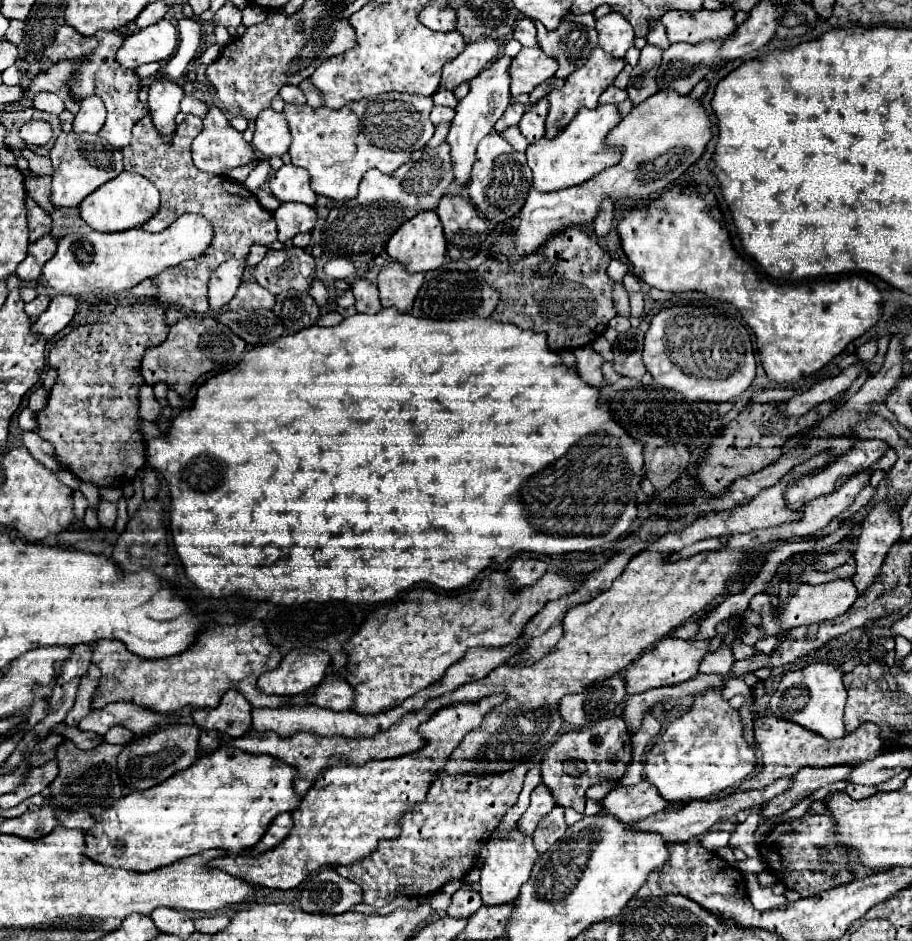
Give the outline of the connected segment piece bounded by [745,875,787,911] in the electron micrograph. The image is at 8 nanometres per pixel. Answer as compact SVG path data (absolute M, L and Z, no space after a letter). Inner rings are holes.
M745 875L745 881L747 881L749 899L755 909L767 911L767 909L775 909L775 907L781 907L787 903L787 899L783 895L775 895L775 893L771 893L769 887L761 887L757 881L757 875Z

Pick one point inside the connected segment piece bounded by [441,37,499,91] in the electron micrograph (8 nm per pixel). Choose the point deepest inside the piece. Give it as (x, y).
(480, 54)

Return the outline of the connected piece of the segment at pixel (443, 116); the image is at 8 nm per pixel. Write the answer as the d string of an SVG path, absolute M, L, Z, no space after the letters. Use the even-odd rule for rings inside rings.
M433 107L433 111L431 111L431 121L433 121L433 125L439 125L441 121L451 121L453 119L453 109L449 109L449 107Z

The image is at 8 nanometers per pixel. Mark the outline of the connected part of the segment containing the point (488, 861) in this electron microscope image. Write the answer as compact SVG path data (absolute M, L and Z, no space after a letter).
M513 829L507 839L489 839L487 849L483 849L483 857L485 857L485 865L481 867L479 895L483 905L491 907L491 905L505 905L515 901L521 885L529 879L533 863L539 855L533 847L533 839L519 833L519 829Z

